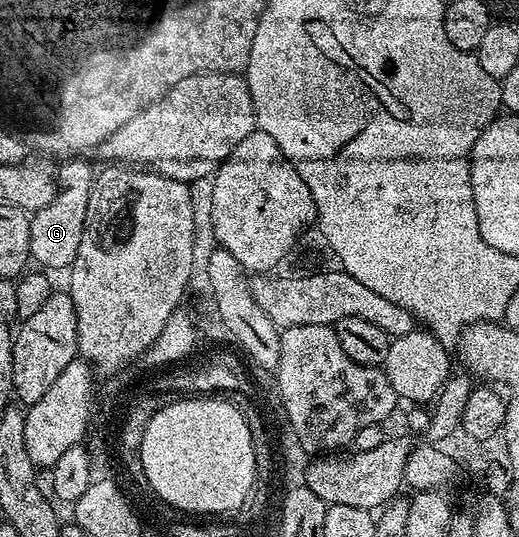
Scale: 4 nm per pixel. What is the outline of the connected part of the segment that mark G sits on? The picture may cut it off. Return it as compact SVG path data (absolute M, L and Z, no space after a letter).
M77 158L67 161L65 164L67 188L62 187L51 204L37 210L36 214L30 217L29 254L30 259L38 267L50 271L61 268L65 270L73 264L85 227L87 200L94 177L94 170L92 171L85 161Z

